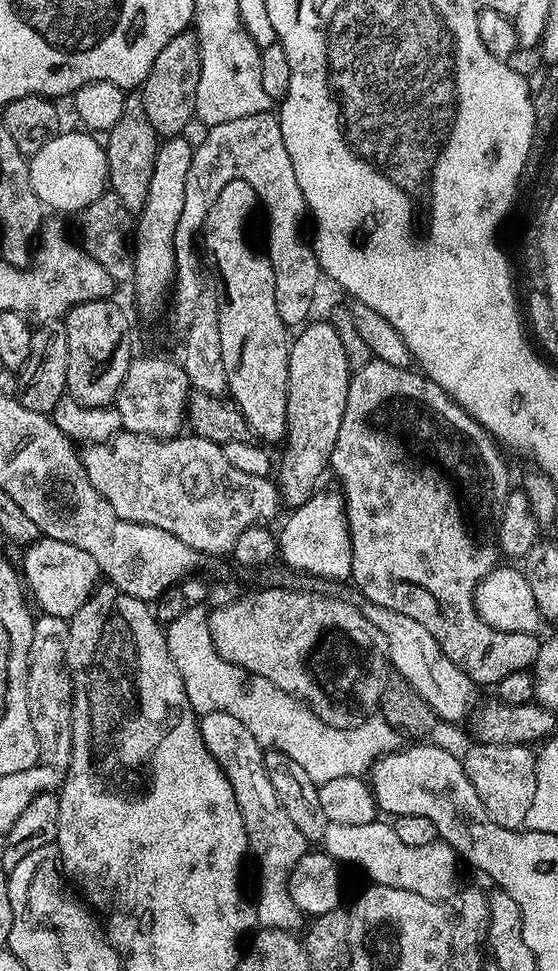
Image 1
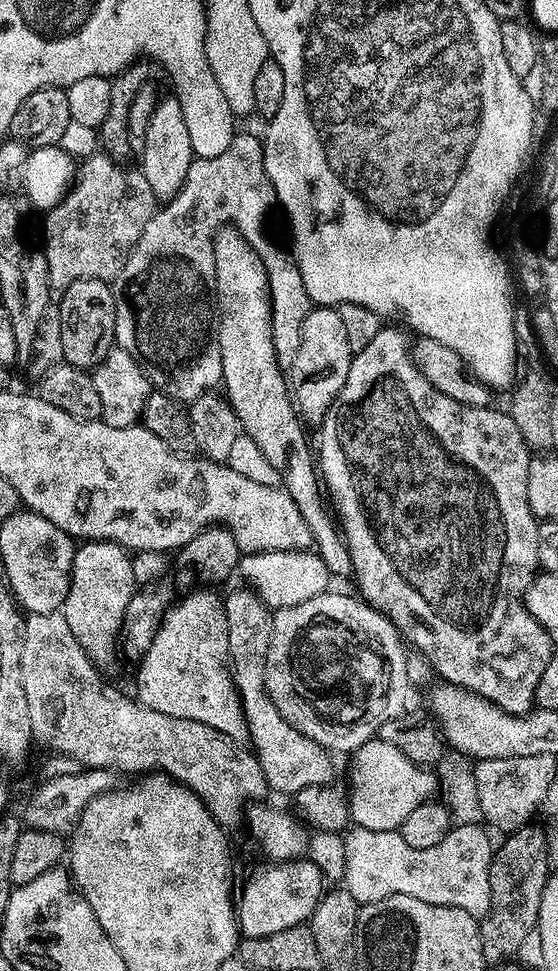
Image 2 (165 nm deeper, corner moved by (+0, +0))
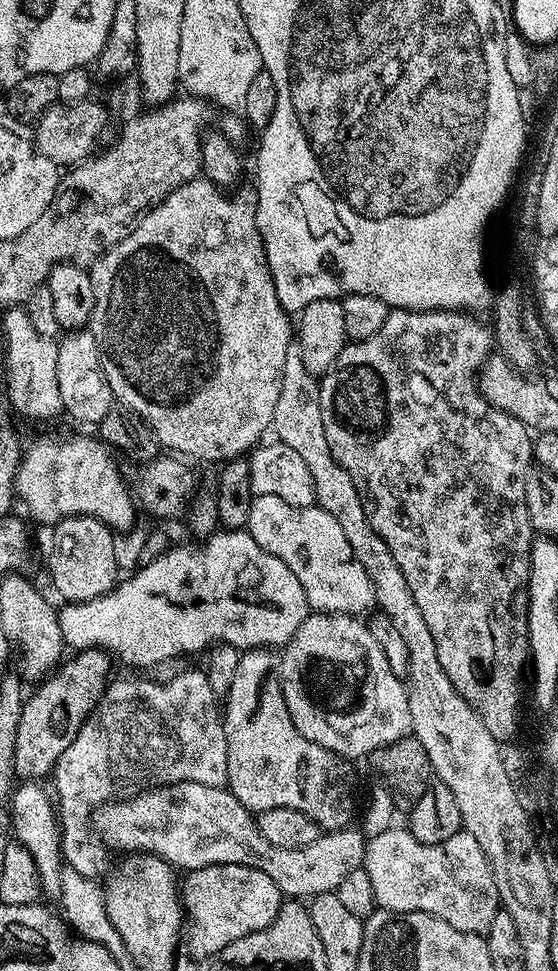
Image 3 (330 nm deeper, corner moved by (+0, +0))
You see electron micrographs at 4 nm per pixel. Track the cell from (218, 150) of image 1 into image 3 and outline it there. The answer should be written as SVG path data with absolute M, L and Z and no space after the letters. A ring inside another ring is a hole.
M203 178L186 182L170 193L157 208L151 208L132 227L130 234L122 238L122 242L100 255L95 264L91 265L90 271L94 282L94 314L90 321L90 331L115 403L127 408L133 416L139 416L157 445L169 453L219 462L235 460L251 453L265 439L264 431L267 433L271 429L274 406L278 406L278 394L282 394L282 370L286 366L286 354L294 344L294 324L288 321L291 320L289 313L278 302L274 278L268 269L264 243L256 225L255 199L232 197L225 189Z

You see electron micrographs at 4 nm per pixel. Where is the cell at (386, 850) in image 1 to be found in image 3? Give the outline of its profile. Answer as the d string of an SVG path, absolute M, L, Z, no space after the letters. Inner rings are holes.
M407 827L387 828L365 843L362 871L370 874L374 898L383 911L425 912L434 918L442 918L442 922L450 922L454 930L486 934L490 930L490 922L494 922L494 914L502 908L498 886L494 882L486 854L482 854L482 846L474 842L471 834L463 830L454 834L454 838L446 838L446 842L423 844L412 836Z

